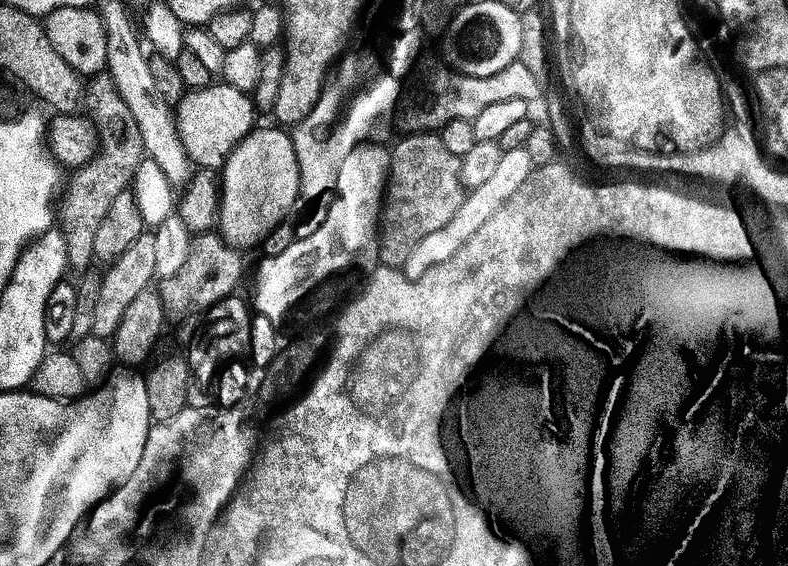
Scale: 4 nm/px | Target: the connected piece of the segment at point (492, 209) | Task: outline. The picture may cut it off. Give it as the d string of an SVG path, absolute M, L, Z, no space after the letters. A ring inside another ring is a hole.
M526 148L504 154L497 176L476 192L477 197L484 204L473 204L473 202L467 201L463 204L460 212L458 212L458 216L443 231L430 234L428 238L413 247L402 267L403 275L407 279L417 280L419 276L426 274L434 266L449 261L450 258L460 253L462 246L475 234L478 234L478 231L482 230L486 226L486 222L497 212L499 208L497 202L504 203L509 201L521 189L521 186L525 184L525 180L532 173L532 169L533 164ZM488 202L494 203L486 204Z

